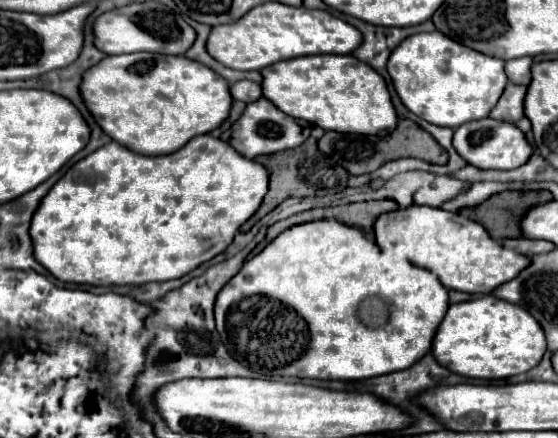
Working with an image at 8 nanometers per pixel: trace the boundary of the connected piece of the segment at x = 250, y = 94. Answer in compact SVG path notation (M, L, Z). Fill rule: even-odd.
M238 81L230 87L230 93L236 101L252 103L252 101L258 101L258 97L262 97L262 85L254 81Z

